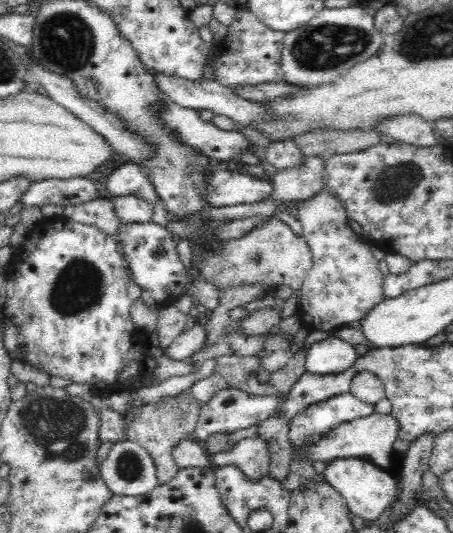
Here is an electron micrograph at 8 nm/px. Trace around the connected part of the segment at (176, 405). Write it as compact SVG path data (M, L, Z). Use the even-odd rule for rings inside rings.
M179 394L175 397L161 399L157 404L140 403L132 410L128 425L128 439L137 442L153 460L155 466L157 485L171 481L178 472L171 457L171 449L177 441L192 438L195 423L199 415L199 402L191 394Z

